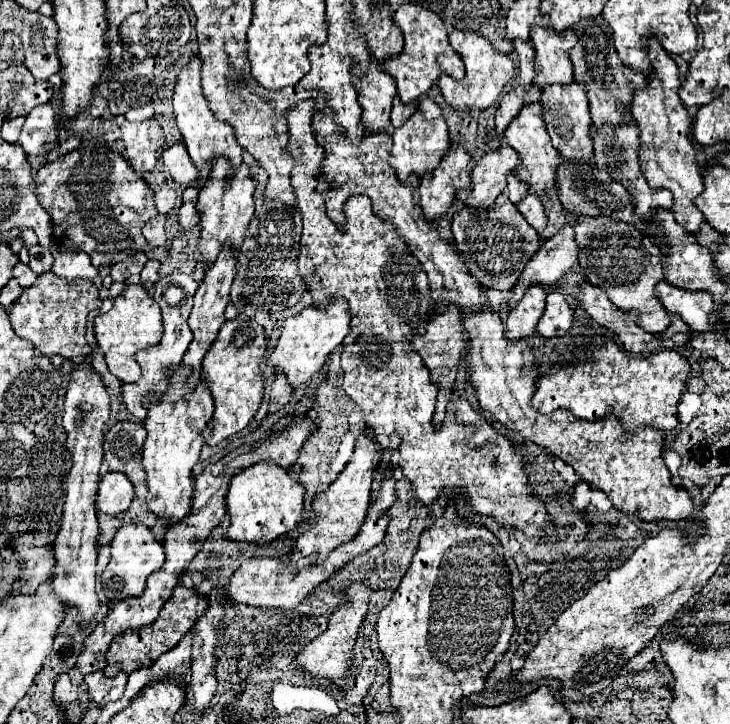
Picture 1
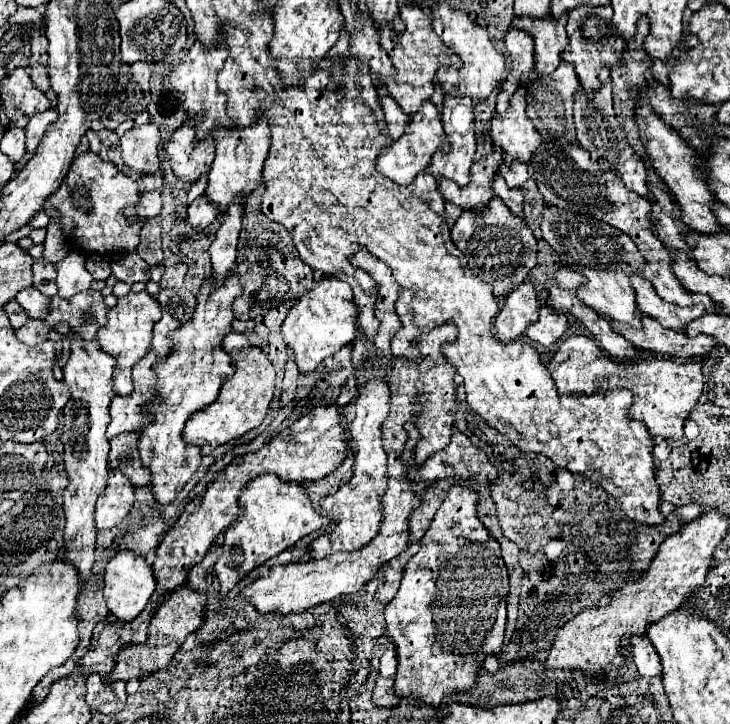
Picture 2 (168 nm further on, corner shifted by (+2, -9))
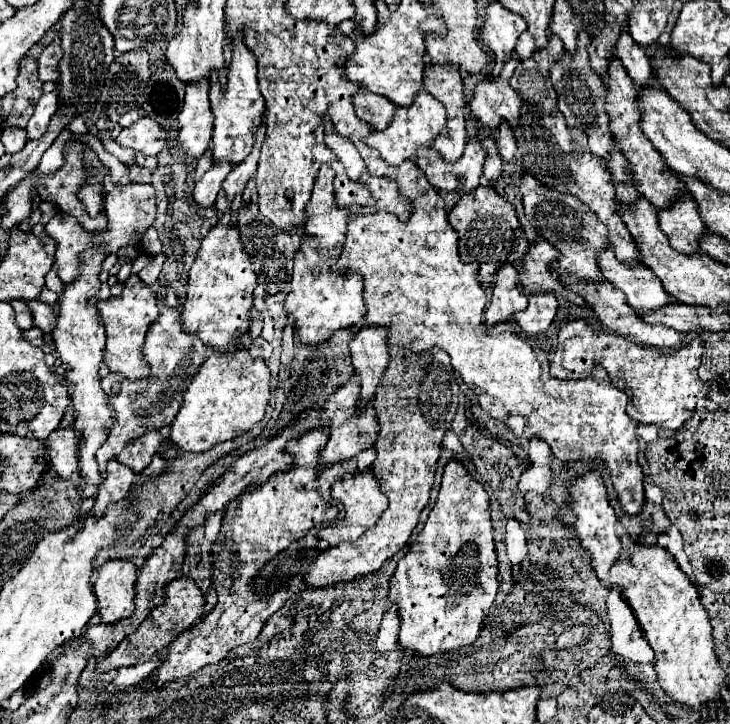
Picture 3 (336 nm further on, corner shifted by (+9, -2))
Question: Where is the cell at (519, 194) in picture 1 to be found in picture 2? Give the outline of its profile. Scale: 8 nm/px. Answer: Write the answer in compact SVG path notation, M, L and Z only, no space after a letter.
M512 162L510 166L500 166L500 174L504 176L506 184L510 188L520 188L526 180L528 180L528 172L526 172L526 164L524 162Z

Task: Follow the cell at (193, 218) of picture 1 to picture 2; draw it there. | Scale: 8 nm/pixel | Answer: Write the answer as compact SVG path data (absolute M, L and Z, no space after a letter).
M204 196L196 198L188 206L188 222L194 226L208 226L216 220L218 210L214 210L214 202L206 202Z

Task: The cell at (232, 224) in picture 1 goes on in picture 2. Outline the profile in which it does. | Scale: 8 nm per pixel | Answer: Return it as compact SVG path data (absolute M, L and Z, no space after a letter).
M258 118L258 122L246 126L246 128L226 128L226 130L214 130L216 140L216 158L212 162L210 174L208 174L208 188L204 196L208 200L214 200L220 204L220 214L226 210L226 206L236 198L248 198L252 190L262 182L262 166L268 156L270 146L270 128L264 118Z

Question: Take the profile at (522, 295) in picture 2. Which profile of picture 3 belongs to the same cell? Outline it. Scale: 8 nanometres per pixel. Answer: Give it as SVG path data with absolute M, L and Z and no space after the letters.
M505 265L495 279L493 297L485 311L485 325L497 325L501 321L507 321L509 317L513 317L513 313L527 307L525 301L527 299L523 299L521 295L519 271L513 265Z

